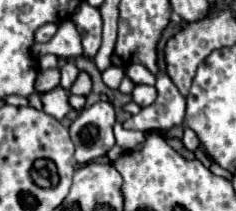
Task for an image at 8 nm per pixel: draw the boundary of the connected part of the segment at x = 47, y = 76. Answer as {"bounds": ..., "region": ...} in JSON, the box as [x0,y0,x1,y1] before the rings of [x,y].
{"bounds":[35,69,59,93],"region":[[[45,69],[39,73],[35,89],[37,93],[47,93],[59,85],[59,71],[57,69]]]}

